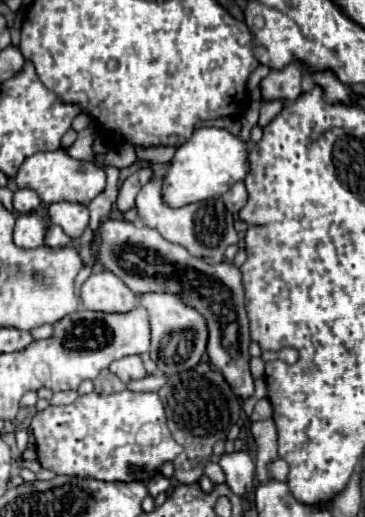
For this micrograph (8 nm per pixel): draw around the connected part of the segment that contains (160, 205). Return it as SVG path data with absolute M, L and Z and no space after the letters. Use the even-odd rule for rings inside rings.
M151 177L147 185L143 185L143 189L137 193L135 199L135 209L139 219L151 227L157 229L167 241L183 245L193 257L205 259L207 263L221 263L223 261L223 251L237 243L237 231L233 227L233 215L231 211L227 211L227 207L223 205L223 201L219 197L207 199L207 201L199 201L199 203L191 203L191 205L183 205L179 209L171 209L165 207L163 195L161 195L161 185L163 185L163 177Z

